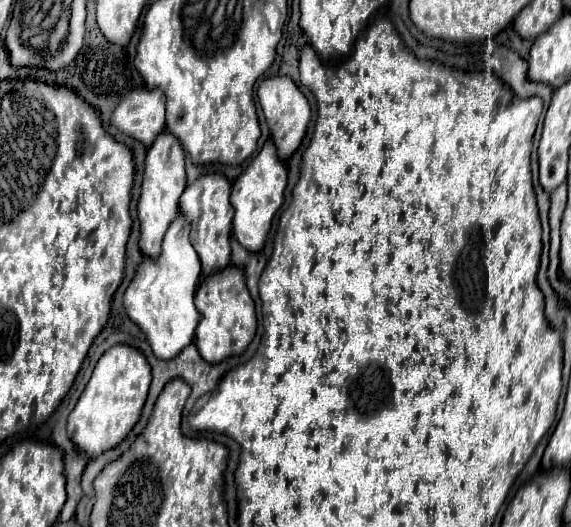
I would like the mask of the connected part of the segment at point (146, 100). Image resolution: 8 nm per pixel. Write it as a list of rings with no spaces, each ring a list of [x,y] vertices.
[[[136,88],[112,112],[112,126],[150,146],[164,130],[164,92]]]

